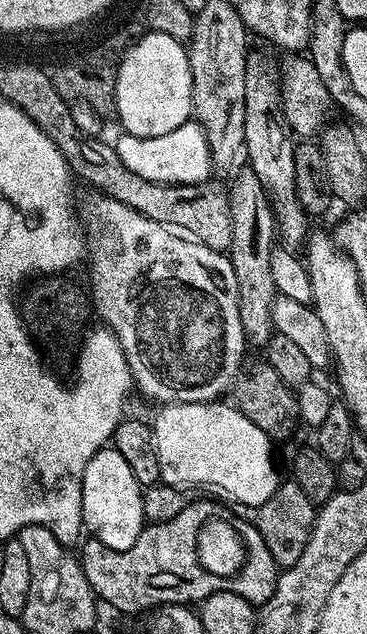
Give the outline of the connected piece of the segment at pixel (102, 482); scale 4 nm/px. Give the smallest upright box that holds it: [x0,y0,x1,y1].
[82,445,147,550]

